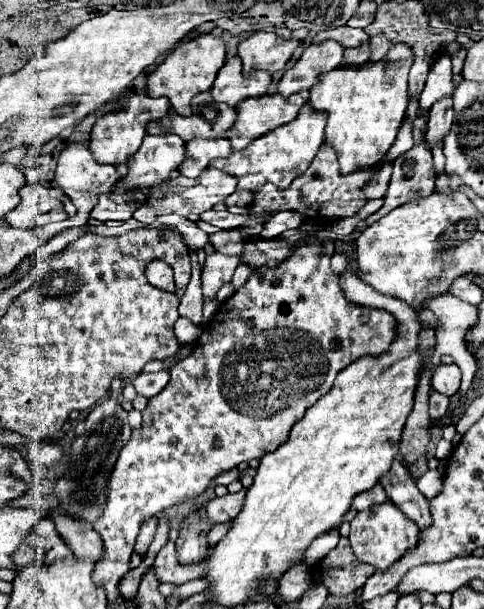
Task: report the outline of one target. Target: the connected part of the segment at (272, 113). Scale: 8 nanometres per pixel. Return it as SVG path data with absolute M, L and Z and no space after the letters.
M274 94L274 96L244 100L244 104L236 108L238 110L236 124L224 136L232 140L234 150L242 150L252 140L294 120L302 106L304 106L304 100L300 94L292 94L290 98L282 98Z

